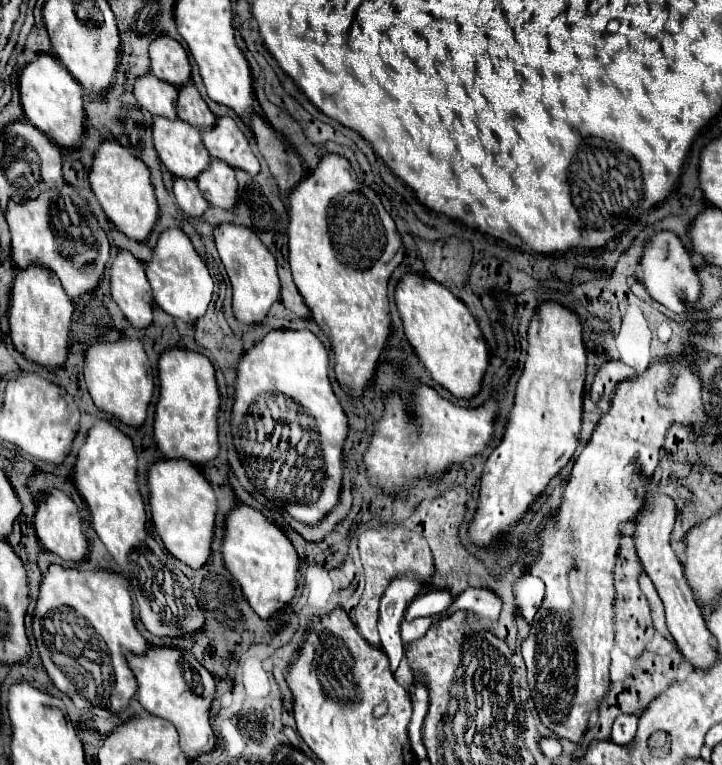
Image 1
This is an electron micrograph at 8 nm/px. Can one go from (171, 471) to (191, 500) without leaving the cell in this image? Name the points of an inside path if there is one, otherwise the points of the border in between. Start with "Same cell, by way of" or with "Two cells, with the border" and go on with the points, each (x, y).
Same cell, by way of (188, 500)

